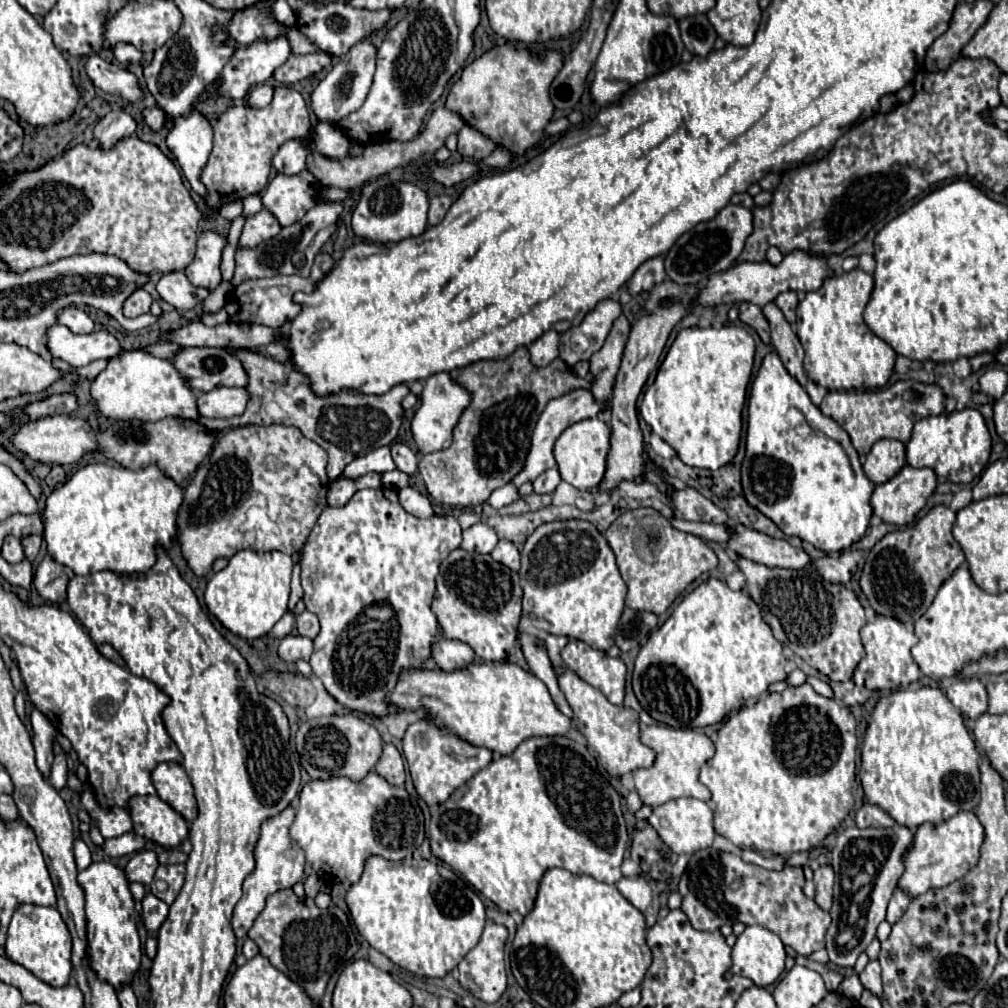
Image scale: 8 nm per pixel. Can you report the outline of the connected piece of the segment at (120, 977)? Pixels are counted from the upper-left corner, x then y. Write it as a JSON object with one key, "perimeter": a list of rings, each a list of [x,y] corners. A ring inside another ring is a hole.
{"perimeter":[[[100,861],[80,871],[78,883],[86,893],[86,935],[90,949],[90,965],[100,979],[114,985],[114,989],[120,989],[120,985],[132,979],[132,975],[140,967],[142,957],[140,937],[136,929],[136,909],[130,893],[128,875],[124,875],[122,867],[110,861]]]}

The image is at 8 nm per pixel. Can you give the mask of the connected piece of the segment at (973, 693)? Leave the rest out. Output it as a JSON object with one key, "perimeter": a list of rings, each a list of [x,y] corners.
{"perimeter":[[[970,679],[970,681],[954,681],[948,689],[946,689],[948,699],[954,703],[954,707],[958,707],[964,715],[968,715],[968,719],[976,719],[982,713],[986,713],[988,709],[988,694],[986,687],[982,685],[982,681],[978,679]]]}

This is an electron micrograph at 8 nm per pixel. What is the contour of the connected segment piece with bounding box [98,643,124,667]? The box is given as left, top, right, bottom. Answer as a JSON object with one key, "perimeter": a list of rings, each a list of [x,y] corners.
{"perimeter":[[[104,643],[104,645],[98,645],[98,651],[106,657],[106,659],[110,659],[110,661],[114,661],[116,665],[124,665],[124,659],[118,655],[118,651],[112,647],[112,645],[108,645],[108,643]]]}

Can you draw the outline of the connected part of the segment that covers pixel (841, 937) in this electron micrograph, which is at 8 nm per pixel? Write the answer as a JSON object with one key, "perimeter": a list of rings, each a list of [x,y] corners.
{"perimeter":[[[892,825],[888,829],[846,827],[838,831],[838,839],[830,855],[836,871],[836,883],[834,903],[830,909],[832,925],[826,933],[830,961],[838,967],[854,967],[858,955],[874,939],[878,923],[886,917],[886,907],[896,883],[904,873],[904,851],[912,847],[912,835],[912,829],[900,825]]]}

